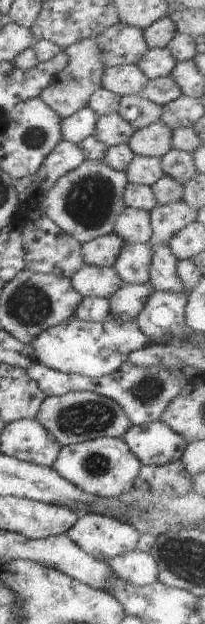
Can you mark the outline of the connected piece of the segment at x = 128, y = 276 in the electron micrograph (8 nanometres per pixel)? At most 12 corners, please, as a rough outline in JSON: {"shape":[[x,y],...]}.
{"shape":[[126,242],[113,268],[128,285],[150,284],[148,244]]}

